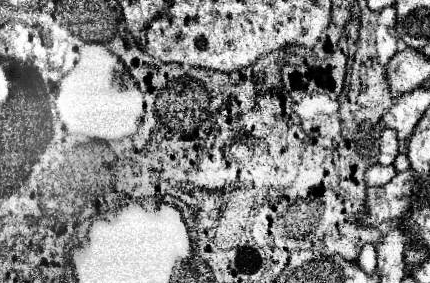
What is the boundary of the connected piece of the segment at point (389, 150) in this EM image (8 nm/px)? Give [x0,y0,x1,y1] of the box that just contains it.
[378,129,398,165]

